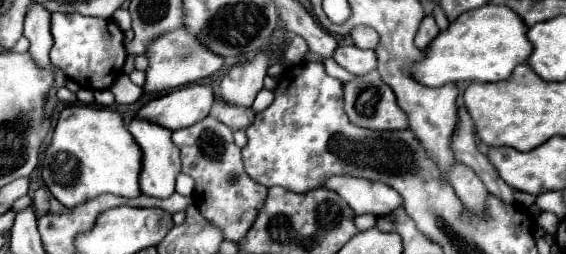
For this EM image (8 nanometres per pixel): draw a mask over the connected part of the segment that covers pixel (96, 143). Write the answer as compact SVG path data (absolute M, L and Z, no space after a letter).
M68 105L62 113L60 119L54 127L52 141L48 149L44 151L42 159L42 179L50 193L68 209L86 203L88 199L96 199L100 195L118 195L118 197L128 197L134 199L140 195L140 167L142 167L142 151L138 143L132 139L130 131L124 127L124 121L118 111L104 109L104 107L94 107L94 105Z

